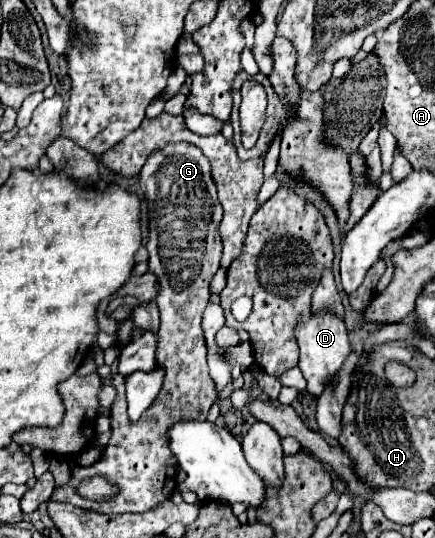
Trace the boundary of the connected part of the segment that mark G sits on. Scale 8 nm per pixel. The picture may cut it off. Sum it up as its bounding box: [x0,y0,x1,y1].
[50,143,222,514]

